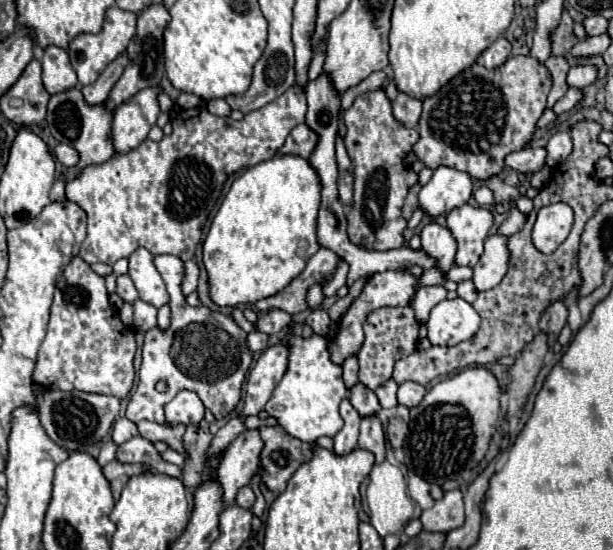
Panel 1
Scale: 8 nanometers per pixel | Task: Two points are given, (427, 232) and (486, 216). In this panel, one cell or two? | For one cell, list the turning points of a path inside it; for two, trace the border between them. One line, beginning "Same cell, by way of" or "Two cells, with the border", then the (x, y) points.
Two cells, with the border (447, 226), (448, 229), (451, 231), (451, 234), (455, 237), (455, 242), (457, 242), (457, 251), (454, 259), (454, 265)

